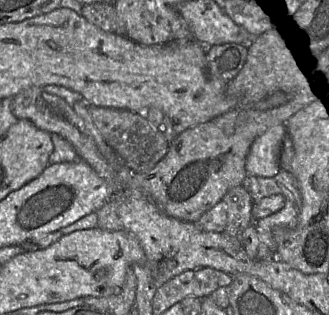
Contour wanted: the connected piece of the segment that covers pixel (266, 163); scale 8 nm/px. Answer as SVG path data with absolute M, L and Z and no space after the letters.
M277 125L258 136L252 143L247 160L248 177L274 177L280 168L280 154L286 126Z

